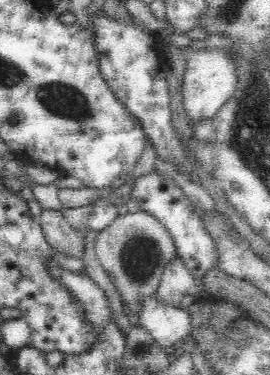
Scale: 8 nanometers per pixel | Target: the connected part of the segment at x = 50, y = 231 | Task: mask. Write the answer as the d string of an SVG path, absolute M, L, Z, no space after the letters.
M46 210L39 221L45 240L66 256L81 258L84 252L83 232L73 230L60 212Z

